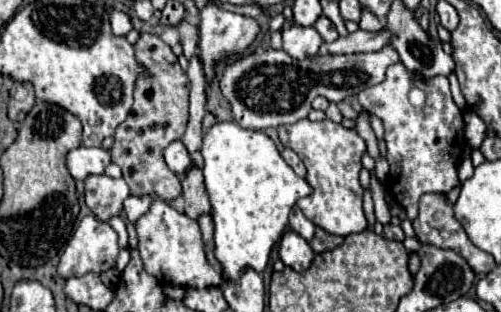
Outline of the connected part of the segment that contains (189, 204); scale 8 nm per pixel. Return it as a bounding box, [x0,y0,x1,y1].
[182,167,212,219]

